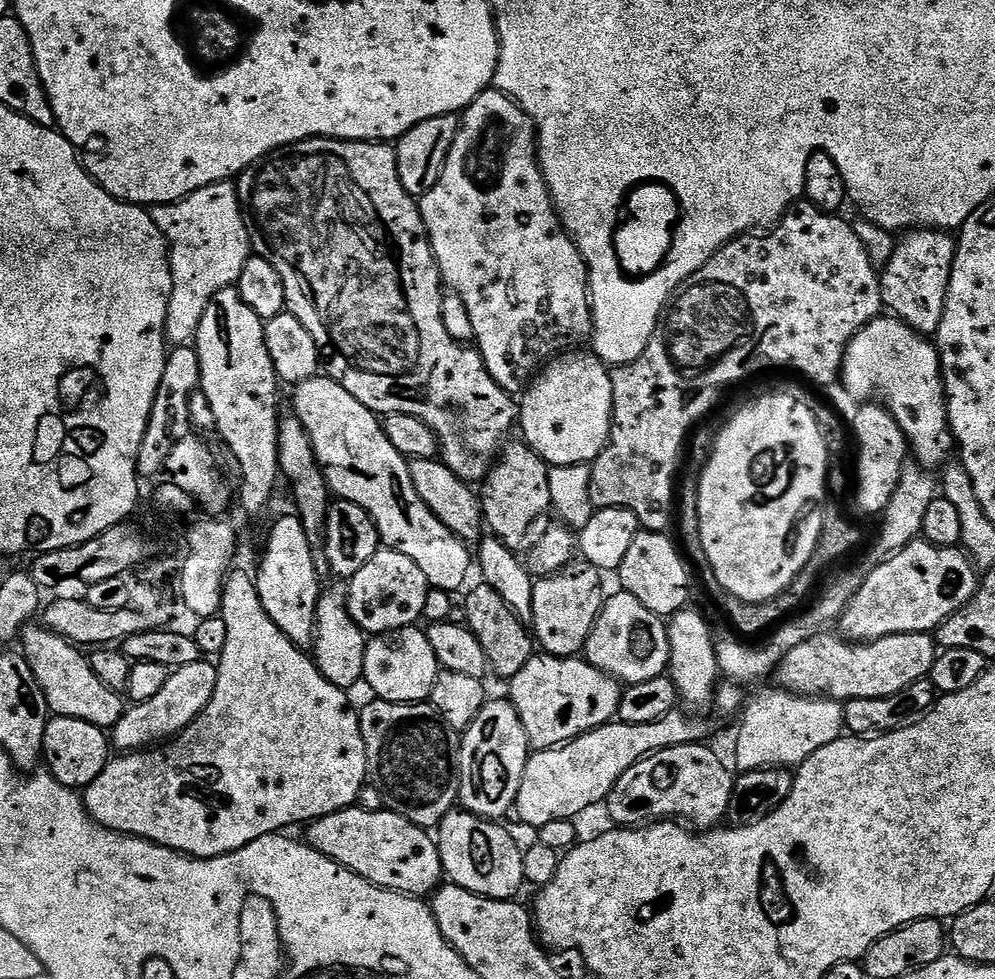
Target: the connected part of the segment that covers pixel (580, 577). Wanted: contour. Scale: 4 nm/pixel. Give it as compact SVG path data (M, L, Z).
M573 562L553 575L536 580L530 628L535 643L539 647L541 644L547 655L576 658L583 653L590 630L606 599L600 580L602 574L599 570L583 562Z

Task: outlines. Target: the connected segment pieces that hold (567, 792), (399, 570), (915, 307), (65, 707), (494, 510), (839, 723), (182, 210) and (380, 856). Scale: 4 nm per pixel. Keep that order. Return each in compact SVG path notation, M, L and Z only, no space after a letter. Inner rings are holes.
M673 710L658 718L658 722L649 724L609 722L567 744L533 751L522 774L522 786L518 786L515 815L520 815L521 822L529 824L532 830L546 826L546 822L572 820L595 804L603 805L614 782L618 782L634 762L646 758L651 752L707 741L707 722L695 720L680 711Z
M381 550L350 577L346 584L348 609L352 621L365 634L393 632L399 628L413 627L423 617L426 594L430 585L426 574L406 554L391 550Z
M909 230L899 237L896 249L888 260L888 265L882 268L880 276L880 293L884 299L884 308L909 324L921 336L931 337L938 330L944 313L944 303L950 282L950 270L956 257L956 240L944 230Z
M43 626L25 628L22 633L23 644L22 655L28 660L30 670L34 670L38 686L42 686L49 713L66 718L78 718L82 722L90 722L105 730L113 729L124 716L126 704L121 693L110 690L102 686L102 682L98 682L98 674L94 674L91 659L87 655L83 656L80 653L83 651L77 645L60 639L58 634Z
M505 443L498 462L492 465L491 472L484 477L484 492L482 491L480 496L480 506L484 510L487 531L497 536L507 548L520 550L524 543L529 543L528 531L535 526L536 519L549 515L552 499L548 477L549 465L527 444L512 443Z
M779 686L764 688L761 692L754 693L753 696L749 695L739 720L740 729L736 732L736 764L740 772L763 768L795 769L806 758L810 758L814 750L822 750L822 746L839 740L846 732L844 704L841 701L797 696L795 692L789 692Z
M223 180L173 204L155 205L151 213L158 230L162 230L168 240L168 251L172 258L172 293L166 314L164 339L172 346L188 346L195 341L202 314L206 314L206 306L210 306L214 294L218 294L218 290L239 285L242 266L246 266L249 256L253 255L248 227L244 221L244 210L240 206L236 184Z
M359 806L343 808L340 812L326 814L322 818L311 821L307 825L306 842L314 850L326 854L334 862L346 866L354 874L358 874L366 882L384 888L388 892L401 892L404 896L418 896L428 898L441 887L445 879L440 845L434 839L433 833L427 828L419 828L414 822L402 818L397 812L371 812Z

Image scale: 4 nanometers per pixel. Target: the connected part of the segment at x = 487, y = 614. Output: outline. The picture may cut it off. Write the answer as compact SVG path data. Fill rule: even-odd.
M483 582L477 585L477 588L467 589L468 597L464 600L463 619L466 621L466 627L472 631L474 638L478 638L478 642L482 642L482 650L486 650L489 669L505 678L514 677L534 655L533 637L525 621L516 617L514 610L506 606L506 601L490 585Z

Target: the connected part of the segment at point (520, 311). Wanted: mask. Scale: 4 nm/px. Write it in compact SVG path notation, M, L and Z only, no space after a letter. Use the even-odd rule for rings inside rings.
M489 90L482 93L478 98L474 98L474 102L470 102L470 106L465 108L460 116L460 129L454 138L454 146L450 148L450 154L446 158L446 166L442 170L442 178L438 178L434 190L430 190L424 196L419 197L418 203L420 213L424 219L424 225L428 231L428 240L432 243L432 253L440 271L441 281L455 295L460 296L462 302L466 302L466 310L470 310L470 322L474 322L475 347L478 349L480 357L484 359L486 370L490 370L490 374L494 378L494 382L498 382L498 386L502 386L513 394L523 393L529 381L537 375L541 365L565 350L572 350L577 346L583 345L580 343L583 340L587 341L591 337L594 329L592 327L592 301L588 286L588 264L582 258L582 254L578 250L576 243L572 241L572 237L568 235L564 223L560 221L560 215L556 213L556 205L552 203L552 195L548 189L547 182L544 180L544 171L540 169L536 124L521 110L520 105L515 100L512 100L502 92ZM491 124L501 124L504 127L505 134L509 136L509 140L508 145L504 148L504 161L500 164L500 177L497 178L496 184L490 185L489 188L483 188L482 185L476 184L471 170L468 169L468 163L472 160L472 151L475 150L476 143L483 138L484 131Z

